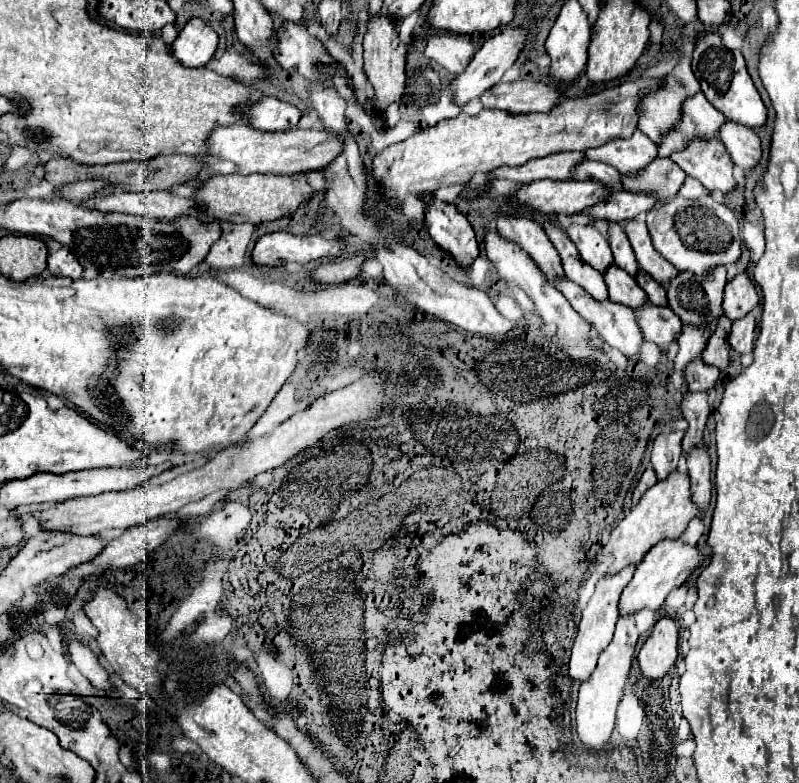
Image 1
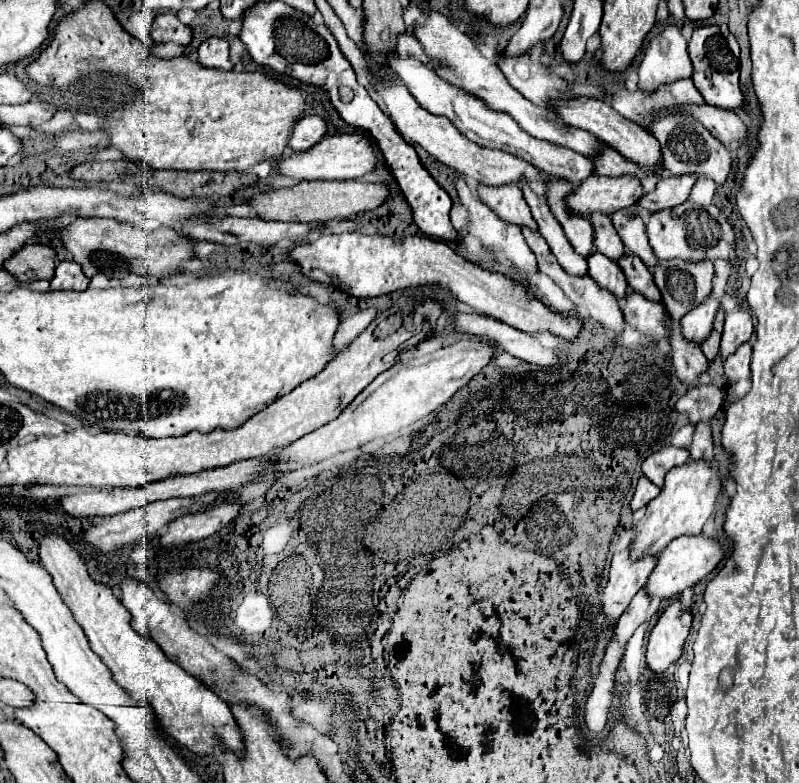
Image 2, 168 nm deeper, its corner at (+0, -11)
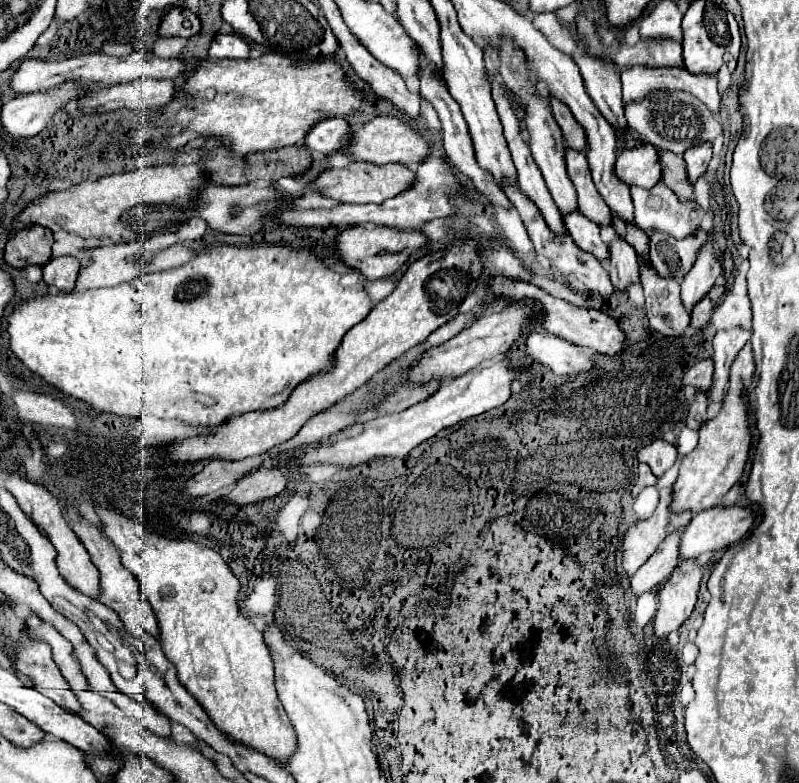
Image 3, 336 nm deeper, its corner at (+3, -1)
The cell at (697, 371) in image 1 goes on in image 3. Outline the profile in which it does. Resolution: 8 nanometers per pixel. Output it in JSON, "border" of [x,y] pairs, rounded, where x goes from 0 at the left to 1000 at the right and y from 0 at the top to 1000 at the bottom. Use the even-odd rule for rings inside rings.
{"border":[[[804,333],[801,356],[814,418],[831,430],[854,430],[864,415],[864,400],[851,384],[851,364],[841,356],[826,356],[819,341],[811,341]]]}

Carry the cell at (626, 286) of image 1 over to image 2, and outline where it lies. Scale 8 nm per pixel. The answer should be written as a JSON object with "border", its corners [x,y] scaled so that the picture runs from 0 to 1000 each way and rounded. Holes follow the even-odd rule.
{"border":[[[750,321],[740,323],[735,328],[735,338],[737,338],[737,351],[757,369],[762,369],[770,379],[782,379],[785,374],[785,356],[780,351],[780,344],[760,331],[757,326],[752,326]]]}

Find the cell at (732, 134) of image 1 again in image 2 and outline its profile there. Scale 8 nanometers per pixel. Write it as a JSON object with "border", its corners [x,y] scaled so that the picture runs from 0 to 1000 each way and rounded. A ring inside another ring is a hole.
{"border":[[[887,132],[855,134],[852,142],[860,142],[870,152],[875,152],[890,167],[890,172],[907,185],[912,185],[915,180],[925,180],[925,183],[935,180],[935,162],[922,149],[920,142],[907,142],[905,137],[890,137]]]}

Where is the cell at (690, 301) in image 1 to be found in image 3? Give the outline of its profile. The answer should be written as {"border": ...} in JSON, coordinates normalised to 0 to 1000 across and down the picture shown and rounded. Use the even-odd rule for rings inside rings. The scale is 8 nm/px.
{"border":[[[884,295],[871,298],[871,303],[859,303],[856,308],[846,308],[834,298],[816,298],[814,303],[814,333],[821,349],[831,356],[844,354],[854,359],[861,344],[866,344],[876,315],[886,308]]]}

